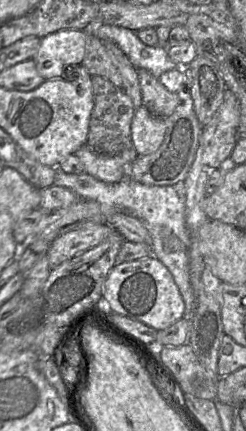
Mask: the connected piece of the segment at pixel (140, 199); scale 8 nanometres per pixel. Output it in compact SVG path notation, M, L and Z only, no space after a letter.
M60 166L52 168L56 168L53 185L68 188L83 199L122 207L130 215L142 221L152 239L152 254L172 274L185 303L185 316L189 316L190 312L195 308L195 294L189 278L188 251L192 237L185 223L186 190L184 182L180 181L171 186L153 186L139 183L126 176L117 183L107 183L94 178L86 172L68 174Z

